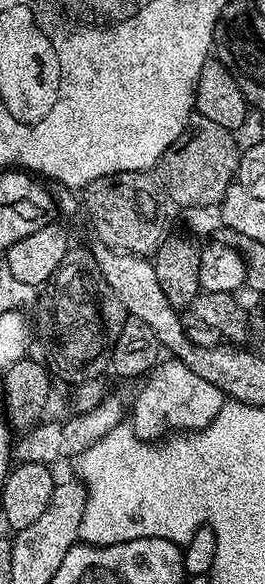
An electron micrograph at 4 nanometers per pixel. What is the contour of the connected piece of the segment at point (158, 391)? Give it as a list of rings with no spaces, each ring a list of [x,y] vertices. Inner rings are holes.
[[[176,360],[168,361],[162,361],[148,375],[144,383],[146,386],[138,394],[137,400],[134,399],[131,404],[131,430],[142,440],[161,440],[170,432],[204,430],[213,423],[215,416],[219,416],[227,401],[223,391],[215,388],[215,384],[203,380],[203,376],[191,372],[187,364]]]

